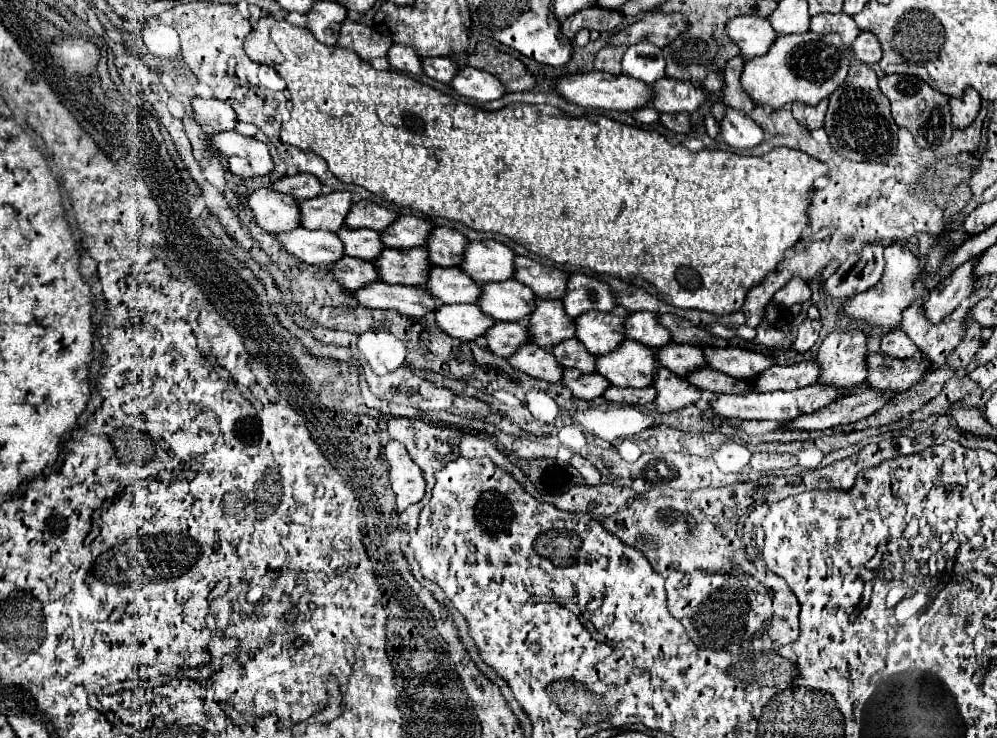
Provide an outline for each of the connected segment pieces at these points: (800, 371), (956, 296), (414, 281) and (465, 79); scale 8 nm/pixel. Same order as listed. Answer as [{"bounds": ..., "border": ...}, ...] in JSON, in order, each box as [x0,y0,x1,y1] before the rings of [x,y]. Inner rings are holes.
[{"bounds":[755,360,821,392],"border":[[[803,360],[791,366],[771,366],[755,380],[757,392],[773,390],[797,390],[809,384],[815,384],[821,376],[821,366],[815,360]]]},{"bounds":[925,258,977,322],"border":[[[977,258],[973,262],[965,262],[937,286],[937,290],[929,292],[929,300],[925,302],[925,316],[931,322],[941,322],[943,318],[951,316],[951,312],[961,304],[963,298],[967,298],[977,284],[977,278],[973,274],[973,266],[977,264]]]},{"bounds":[373,248,433,286],"border":[[[385,248],[373,262],[379,278],[387,284],[421,286],[425,282],[425,266],[433,266],[425,258],[425,248]]]},{"bounds":[451,68,507,102],"border":[[[463,68],[459,74],[453,78],[451,86],[459,96],[471,98],[475,102],[489,102],[489,100],[499,100],[507,94],[505,86],[501,86],[501,80],[493,74],[487,74],[477,68]]]}]

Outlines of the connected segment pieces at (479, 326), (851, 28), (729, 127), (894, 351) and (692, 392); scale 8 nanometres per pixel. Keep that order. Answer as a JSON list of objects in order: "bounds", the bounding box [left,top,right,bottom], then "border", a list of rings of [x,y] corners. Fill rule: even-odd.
[{"bounds":[437,304,495,342],"border":[[[453,304],[437,308],[437,326],[449,336],[471,342],[483,336],[495,322],[481,314],[477,304]]]},{"bounds":[811,12,861,46],"border":[[[843,12],[839,14],[819,14],[811,18],[811,30],[817,34],[831,34],[837,32],[843,38],[845,46],[851,46],[857,38],[857,34],[861,34],[861,30],[857,28],[855,20]]]},{"bounds":[721,108,765,150],"border":[[[727,108],[727,114],[721,120],[721,136],[725,144],[739,150],[749,150],[765,140],[765,130],[747,114]]]},{"bounds":[881,330,919,358],"border":[[[891,330],[881,340],[881,352],[895,358],[911,358],[917,354],[917,350],[919,348],[915,346],[915,342],[909,340],[903,330]]]},{"bounds":[653,368,701,412],"border":[[[665,368],[657,370],[653,386],[657,388],[655,406],[659,412],[681,410],[685,406],[695,404],[701,398],[701,390],[697,390],[697,386],[689,384],[685,378],[677,376]]]}]

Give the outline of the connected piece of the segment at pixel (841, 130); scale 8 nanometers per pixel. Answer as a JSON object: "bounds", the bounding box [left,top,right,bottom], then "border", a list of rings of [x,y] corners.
{"bounds":[825,62,897,162],"border":[[[851,62],[847,80],[831,94],[829,110],[825,116],[825,130],[831,148],[855,162],[885,162],[897,152],[897,124],[891,116],[891,106],[879,90],[875,70],[863,62]]]}

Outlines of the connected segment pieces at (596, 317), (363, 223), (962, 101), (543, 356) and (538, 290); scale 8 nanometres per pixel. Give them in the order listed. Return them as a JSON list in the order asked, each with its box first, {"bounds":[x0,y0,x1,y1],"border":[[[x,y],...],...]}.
[{"bounds":[575,310,625,354],"border":[[[591,310],[577,320],[577,334],[575,338],[585,344],[585,348],[595,354],[609,354],[613,352],[623,340],[625,340],[625,318],[611,314],[611,312],[599,312]]]},{"bounds":[345,200,397,232],"border":[[[361,200],[351,208],[351,212],[345,218],[345,224],[351,228],[371,228],[371,230],[383,232],[387,226],[393,224],[395,218],[397,218],[397,212],[387,210],[375,202]]]},{"bounds":[949,88,981,130],"border":[[[969,88],[965,96],[951,98],[949,106],[951,106],[951,116],[953,116],[953,126],[963,130],[977,118],[981,110],[981,96],[973,88]]]},{"bounds":[509,346,563,384],"border":[[[521,346],[511,358],[509,364],[533,378],[541,378],[547,382],[559,382],[561,384],[561,370],[563,366],[551,356],[549,350],[541,348],[541,346]]]},{"bounds":[515,256,569,300],"border":[[[517,256],[515,266],[517,266],[515,280],[529,286],[537,294],[537,298],[543,298],[543,300],[565,298],[565,282],[569,280],[567,272],[535,262],[525,256]]]}]

